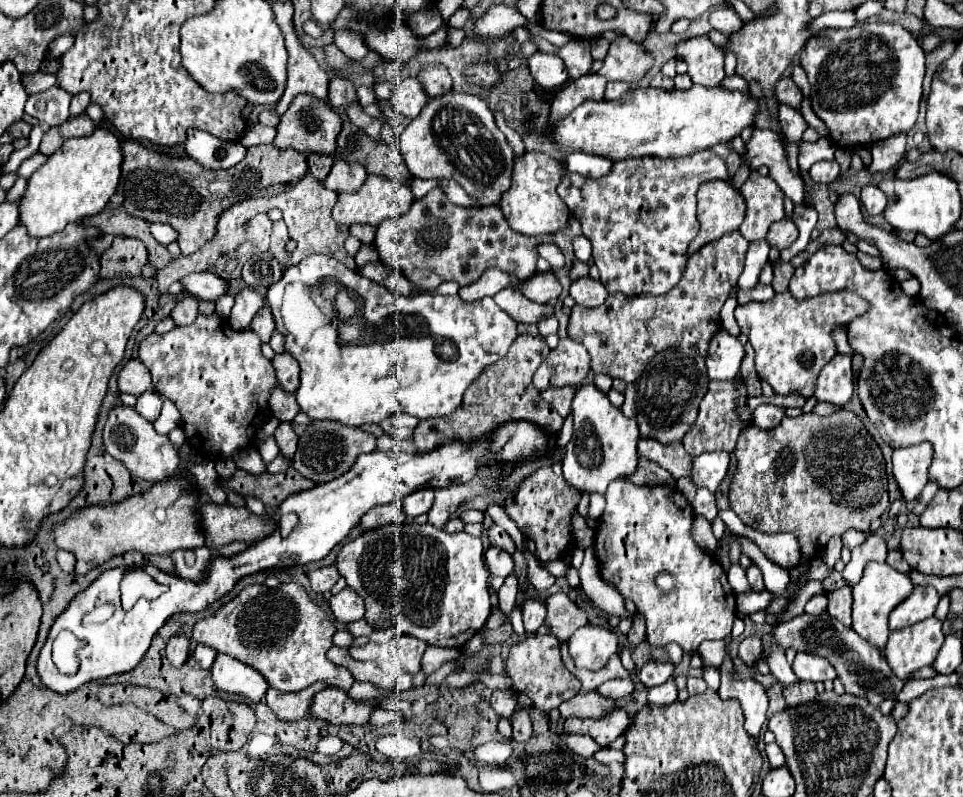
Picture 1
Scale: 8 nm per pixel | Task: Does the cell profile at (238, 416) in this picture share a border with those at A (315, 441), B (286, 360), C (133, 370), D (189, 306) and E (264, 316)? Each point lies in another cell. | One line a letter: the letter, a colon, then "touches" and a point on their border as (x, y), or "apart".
A: apart
B: touches (274, 373)
C: touches (147, 369)
D: touches (188, 324)
E: touches (256, 334)

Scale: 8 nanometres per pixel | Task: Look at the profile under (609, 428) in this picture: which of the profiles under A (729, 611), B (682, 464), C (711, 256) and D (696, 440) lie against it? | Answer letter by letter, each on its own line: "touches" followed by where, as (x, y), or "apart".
A: touches (610, 483)
B: touches (636, 447)
C: touches (633, 419)
D: apart

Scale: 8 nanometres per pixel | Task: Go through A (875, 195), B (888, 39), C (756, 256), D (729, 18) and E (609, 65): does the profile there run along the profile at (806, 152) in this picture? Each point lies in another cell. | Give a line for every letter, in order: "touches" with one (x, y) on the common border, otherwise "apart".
A: apart
B: touches (831, 142)
C: apart
D: apart
E: apart

